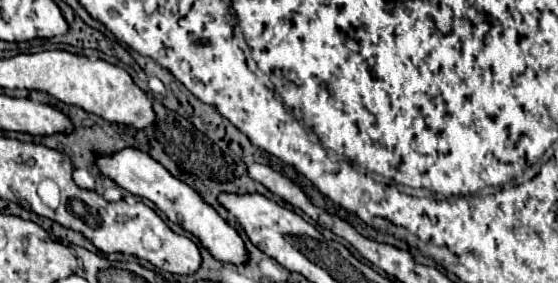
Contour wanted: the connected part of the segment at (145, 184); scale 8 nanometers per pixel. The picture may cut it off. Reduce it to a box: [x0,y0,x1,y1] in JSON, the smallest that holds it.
[95,147,247,265]

